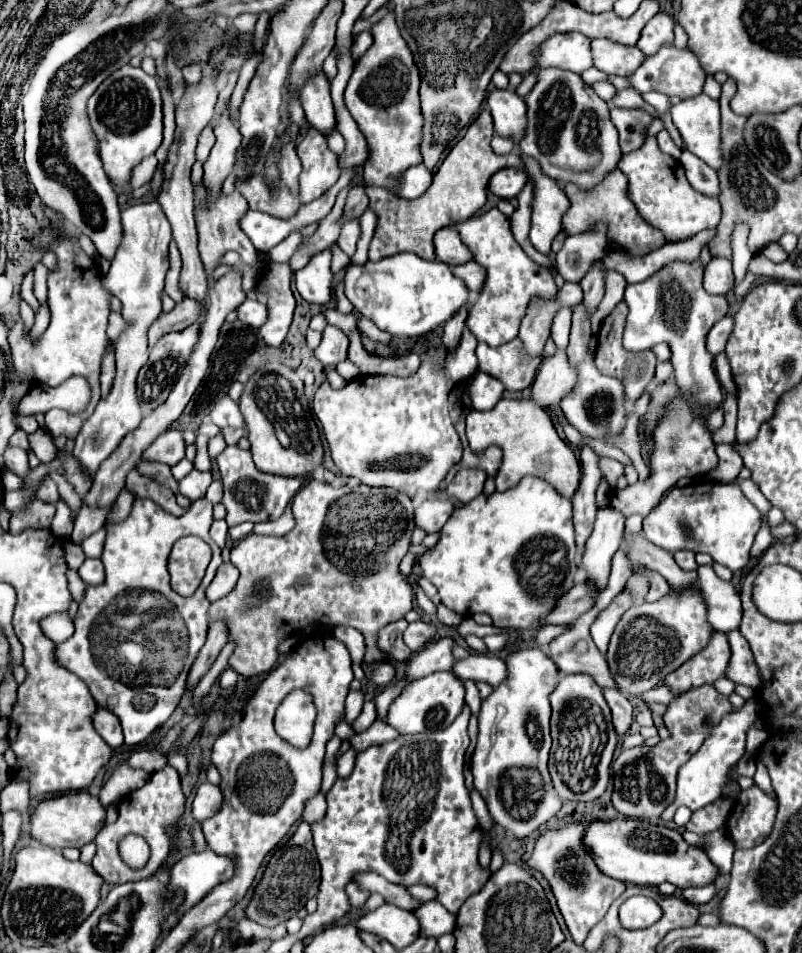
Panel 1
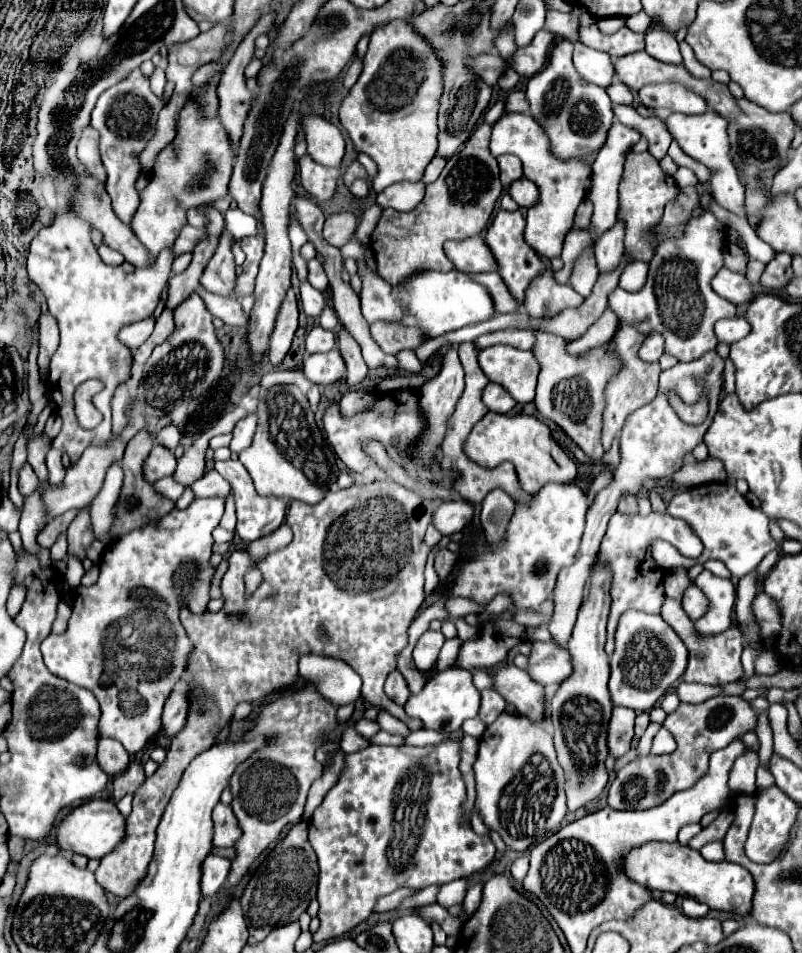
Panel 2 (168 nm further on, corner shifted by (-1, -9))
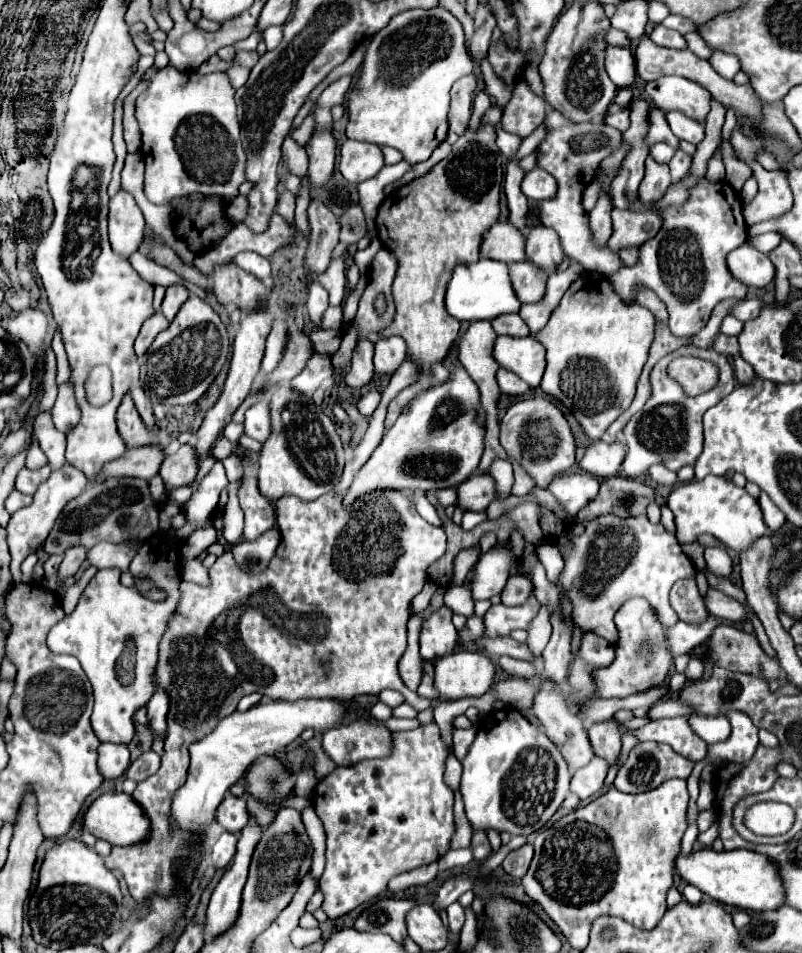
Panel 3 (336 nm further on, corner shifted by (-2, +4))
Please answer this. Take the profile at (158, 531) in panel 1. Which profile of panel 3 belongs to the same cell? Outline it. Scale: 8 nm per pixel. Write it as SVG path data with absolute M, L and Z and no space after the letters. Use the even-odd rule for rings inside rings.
M216 462L210 474L202 480L200 488L184 504L188 524L176 530L174 538L156 538L140 542L136 558L130 562L130 574L150 578L156 588L166 592L164 602L154 602L142 596L136 588L122 586L122 570L98 570L84 588L76 610L62 618L48 634L48 648L56 654L76 656L82 670L94 688L94 712L92 728L100 742L130 744L134 736L132 714L138 706L146 706L150 696L156 692L152 674L158 662L158 642L166 630L170 616L176 612L180 600L180 570L178 570L178 538L188 538L196 528L202 528L204 520L212 518L222 488L228 478L222 462Z

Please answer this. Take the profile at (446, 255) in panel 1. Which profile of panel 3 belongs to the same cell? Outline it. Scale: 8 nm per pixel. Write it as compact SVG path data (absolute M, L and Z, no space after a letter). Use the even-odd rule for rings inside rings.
M498 222L484 234L480 254L484 258L508 262L508 264L510 262L524 262L526 260L524 242L526 242L526 236L520 234L516 230L516 226L512 226L510 222L506 222L506 224Z

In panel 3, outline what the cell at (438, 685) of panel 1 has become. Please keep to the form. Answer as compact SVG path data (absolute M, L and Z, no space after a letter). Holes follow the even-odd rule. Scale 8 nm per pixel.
M458 650L436 660L436 688L442 700L482 696L494 682L496 668L488 656L476 650Z

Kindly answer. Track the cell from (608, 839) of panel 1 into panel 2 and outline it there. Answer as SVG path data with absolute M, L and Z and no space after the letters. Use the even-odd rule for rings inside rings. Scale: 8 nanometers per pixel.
M647 843L643 847L635 847L635 851L627 851L623 855L623 873L647 887L649 891L671 891L681 897L691 897L699 903L709 905L709 909L733 911L737 915L747 915L753 899L753 877L751 873L735 863L721 861L711 863L701 857L699 851L681 845L681 843Z

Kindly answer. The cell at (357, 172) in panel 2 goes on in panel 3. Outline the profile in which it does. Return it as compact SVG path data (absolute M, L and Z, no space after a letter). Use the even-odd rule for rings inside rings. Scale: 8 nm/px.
M344 142L342 144L342 160L338 164L342 176L350 184L360 184L380 172L384 166L382 148L376 144L362 142Z

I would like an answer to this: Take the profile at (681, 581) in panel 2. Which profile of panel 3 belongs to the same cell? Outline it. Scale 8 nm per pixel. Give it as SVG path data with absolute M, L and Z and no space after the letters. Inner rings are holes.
M696 580L676 582L670 590L670 604L682 622L692 622L694 626L710 616L704 606L704 598L698 592Z

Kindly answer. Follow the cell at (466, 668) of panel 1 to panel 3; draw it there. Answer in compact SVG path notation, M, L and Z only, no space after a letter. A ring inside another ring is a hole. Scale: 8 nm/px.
M544 682L542 684L542 690L536 694L534 698L534 708L532 708L534 716L542 722L544 726L544 732L546 736L556 744L556 748L560 750L560 754L564 756L570 772L586 766L592 758L594 758L594 750L590 746L590 740L588 740L588 734L582 726L582 722L570 712L566 700L564 700L564 694L552 684L552 682Z

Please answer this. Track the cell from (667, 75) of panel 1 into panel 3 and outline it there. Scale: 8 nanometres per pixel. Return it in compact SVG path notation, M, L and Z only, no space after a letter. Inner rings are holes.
M664 76L654 82L646 84L646 96L662 110L680 110L688 114L690 118L696 118L698 122L706 120L706 114L710 112L710 94L700 84L676 78L676 76Z

